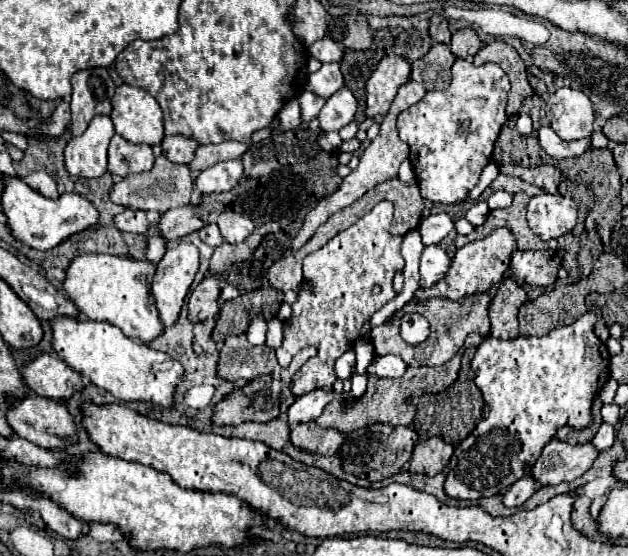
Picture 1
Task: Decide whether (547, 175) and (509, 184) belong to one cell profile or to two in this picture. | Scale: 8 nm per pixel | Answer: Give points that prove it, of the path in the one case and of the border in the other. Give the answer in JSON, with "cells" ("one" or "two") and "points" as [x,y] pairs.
{"cells":"two","points":[[500,173],[520,178],[529,184],[533,184],[533,186],[538,186],[541,190],[544,190],[544,193]]}

